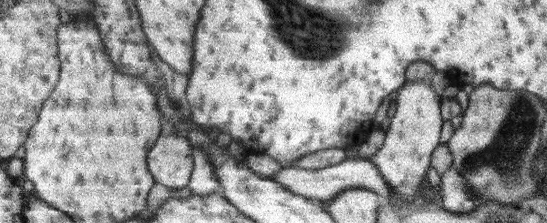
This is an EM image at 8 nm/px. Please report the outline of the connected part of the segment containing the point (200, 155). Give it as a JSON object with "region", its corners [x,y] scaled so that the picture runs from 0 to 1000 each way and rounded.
{"region":[[[367,659],[355,664],[355,762],[344,839],[351,874],[386,879],[386,870],[408,874],[408,839],[395,785],[397,758],[386,731],[386,704]]]}

